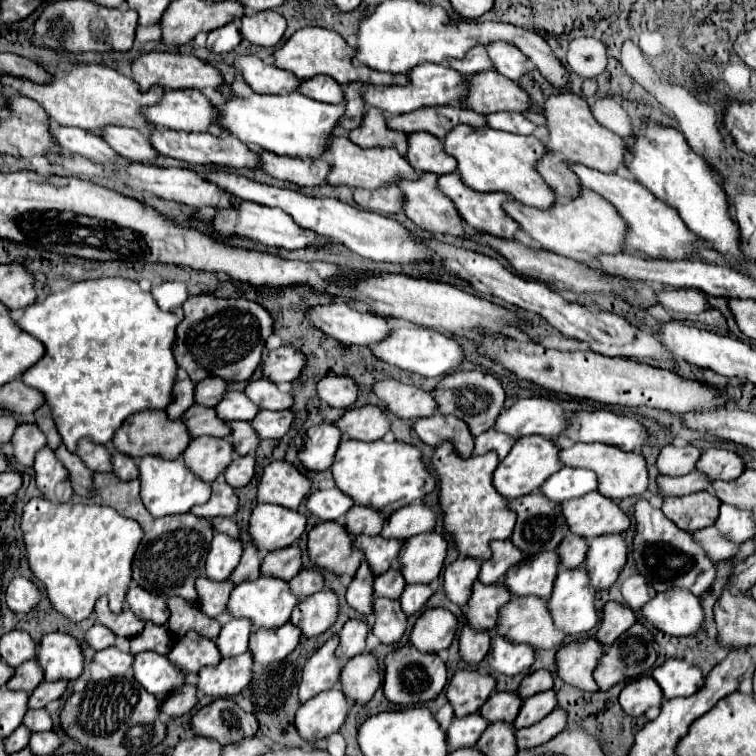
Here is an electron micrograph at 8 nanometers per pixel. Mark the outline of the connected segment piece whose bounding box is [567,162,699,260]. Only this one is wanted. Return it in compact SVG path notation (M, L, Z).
M567 162L567 166L581 180L581 186L595 190L599 196L603 196L607 202L611 202L617 208L619 216L623 216L623 220L627 222L625 244L629 248L645 252L651 258L665 258L665 260L683 260L695 250L699 236L689 232L683 220L679 218L679 214L671 206L663 204L661 200L655 200L655 196L651 196L639 182L627 180L613 172L599 172L583 164Z

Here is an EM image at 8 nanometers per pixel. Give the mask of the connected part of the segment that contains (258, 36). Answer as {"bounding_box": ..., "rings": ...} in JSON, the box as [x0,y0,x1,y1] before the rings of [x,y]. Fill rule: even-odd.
{"bounding_box":[241,10,287,46],"rings":[[[263,10],[241,18],[241,34],[251,44],[275,46],[285,34],[287,22],[277,10]]]}

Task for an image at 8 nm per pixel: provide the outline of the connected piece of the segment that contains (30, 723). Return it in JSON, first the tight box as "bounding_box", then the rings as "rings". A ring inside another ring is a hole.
{"bounding_box":[23,708,53,732],"rings":[[[45,708],[39,710],[29,710],[23,724],[31,730],[31,732],[45,732],[45,730],[53,730],[53,720],[49,716],[49,712]]]}

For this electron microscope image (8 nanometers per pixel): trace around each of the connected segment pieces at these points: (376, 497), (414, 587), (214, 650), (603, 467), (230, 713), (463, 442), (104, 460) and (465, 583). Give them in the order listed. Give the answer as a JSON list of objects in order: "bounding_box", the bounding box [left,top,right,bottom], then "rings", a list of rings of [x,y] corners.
[{"bounding_box":[331,438,437,510],"rings":[[[345,438],[335,454],[331,472],[339,490],[351,496],[357,504],[375,510],[391,510],[393,506],[401,506],[405,502],[411,504],[415,500],[423,500],[437,484],[423,462],[421,450],[405,442],[361,442]]]},{"bounding_box":[399,584,435,616],"rings":[[[409,584],[409,586],[405,586],[405,592],[399,598],[403,612],[407,616],[419,612],[427,604],[427,600],[431,598],[433,592],[435,590],[429,584]]]},{"bounding_box":[167,632,221,674],"rings":[[[187,632],[183,638],[179,638],[167,658],[187,674],[197,674],[203,666],[221,662],[219,648],[213,644],[213,640],[195,632]]]},{"bounding_box":[561,442,649,500],"rings":[[[593,442],[593,444],[573,444],[571,448],[561,450],[561,462],[565,466],[589,468],[599,478],[599,492],[611,500],[623,500],[629,496],[643,496],[649,488],[649,472],[647,462],[639,452],[625,452],[609,444]]]},{"bounding_box":[191,698,259,746],"rings":[[[217,698],[193,716],[191,728],[195,734],[215,738],[223,746],[227,746],[239,742],[243,736],[255,736],[259,722],[255,714],[239,710],[233,700]]]},{"bounding_box":[413,414,473,458],"rings":[[[433,414],[429,418],[419,418],[413,430],[425,444],[431,444],[431,446],[439,446],[445,440],[453,442],[461,458],[467,458],[473,452],[473,436],[467,430],[465,422],[455,416]]]},{"bounding_box":[77,438,111,472],"rings":[[[83,438],[79,442],[77,456],[93,472],[111,472],[111,454],[103,444],[95,444],[95,442],[89,442],[89,438]]]},{"bounding_box":[443,558,481,606],"rings":[[[461,558],[449,564],[443,576],[447,598],[459,606],[467,604],[467,598],[471,598],[473,582],[477,580],[479,570],[481,570],[481,562],[475,558]]]}]

